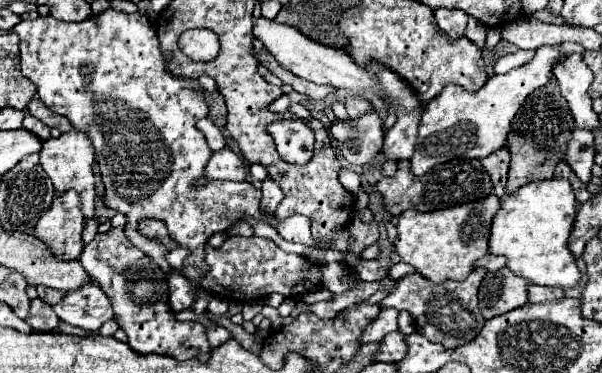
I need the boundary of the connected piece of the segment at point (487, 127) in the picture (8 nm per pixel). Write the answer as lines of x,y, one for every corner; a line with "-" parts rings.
560,43
560,45
548,45
538,47
534,51
534,57
506,75
494,75
486,81
486,85
478,91
466,91
458,85
448,85
438,97
434,97
424,113
420,123
420,133
416,141
416,151
410,159
412,173
424,175
434,165
446,163
448,159
484,159
498,147
506,143
506,135
510,131
510,123
514,115
518,113
524,99
536,91
538,87
544,87
552,79
552,69
556,63
562,63
570,53
582,53
582,47
578,43

